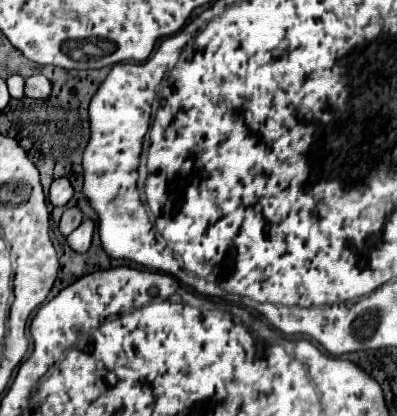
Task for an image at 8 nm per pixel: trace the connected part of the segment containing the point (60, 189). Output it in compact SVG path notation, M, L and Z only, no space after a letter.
M56 178L50 186L50 192L48 192L48 200L54 204L54 206L66 206L66 202L72 198L74 194L74 188L72 184L68 182L68 178Z

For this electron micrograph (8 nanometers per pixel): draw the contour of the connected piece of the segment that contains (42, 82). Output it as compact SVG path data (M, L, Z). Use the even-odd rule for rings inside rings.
M34 74L24 80L24 96L26 98L46 98L52 90L52 84L46 76Z

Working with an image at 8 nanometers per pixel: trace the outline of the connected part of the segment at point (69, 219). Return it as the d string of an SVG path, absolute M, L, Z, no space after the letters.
M66 208L64 214L62 214L62 218L60 218L60 226L58 226L60 234L68 236L70 232L74 232L80 226L80 222L82 222L80 210L78 208Z

